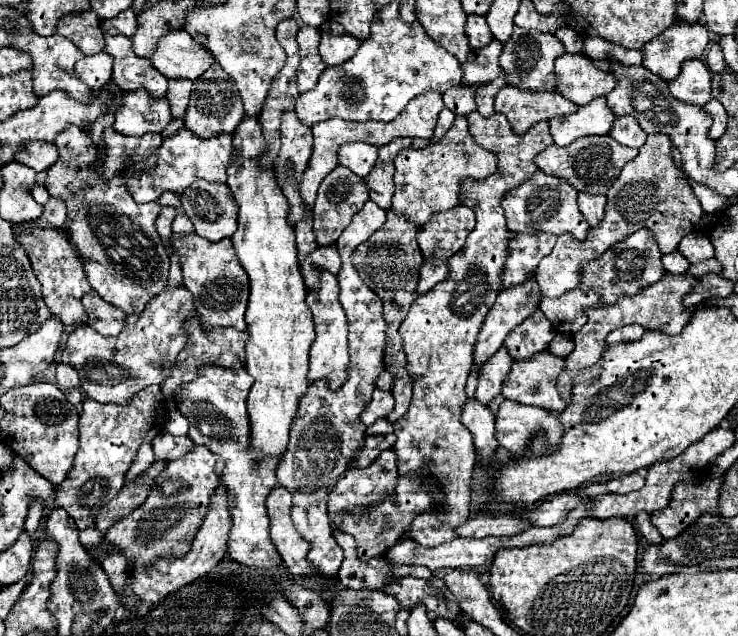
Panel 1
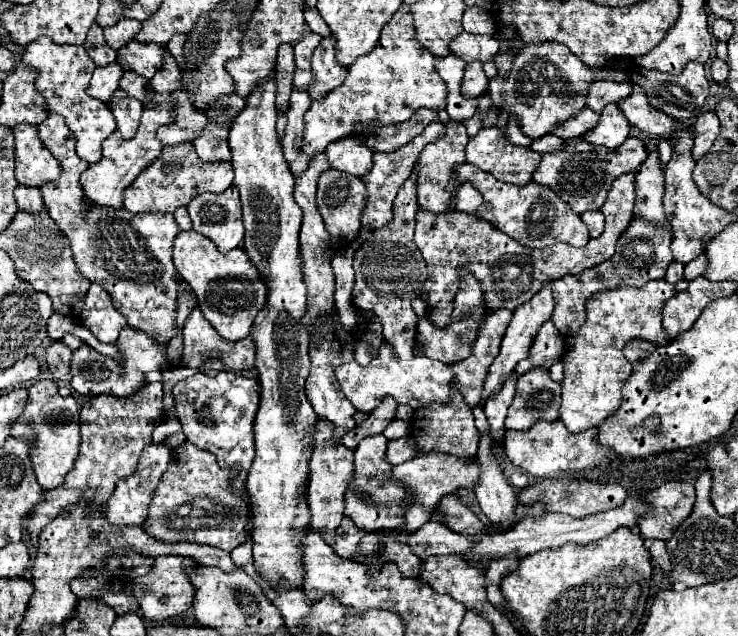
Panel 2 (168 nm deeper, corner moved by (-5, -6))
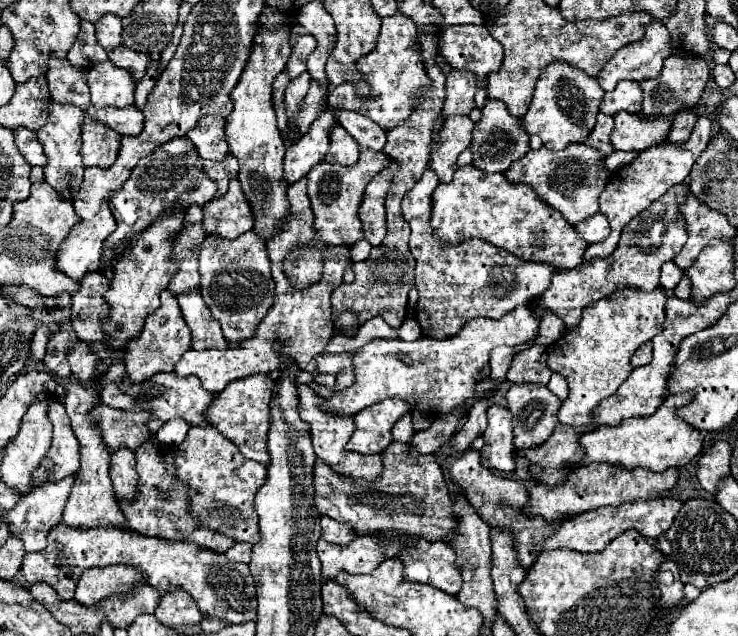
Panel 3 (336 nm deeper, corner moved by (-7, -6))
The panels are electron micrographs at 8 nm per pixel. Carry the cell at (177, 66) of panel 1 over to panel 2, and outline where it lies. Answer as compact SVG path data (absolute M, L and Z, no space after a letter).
M134 39L118 51L118 63L124 69L132 69L142 77L152 79L152 75L160 69L160 63L164 63L164 47L154 43L138 43Z

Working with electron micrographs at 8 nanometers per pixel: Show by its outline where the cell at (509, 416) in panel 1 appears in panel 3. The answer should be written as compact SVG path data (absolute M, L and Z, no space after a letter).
M686 391L686 395L670 395L654 415L650 417L632 417L624 419L616 427L600 427L594 433L586 433L580 437L580 445L586 451L586 457L582 463L620 463L626 469L642 467L650 471L664 471L668 467L680 467L686 465L690 459L694 459L704 445L704 437L698 429L690 427L686 421L682 421L676 411L678 407L684 407L694 399L694 391Z

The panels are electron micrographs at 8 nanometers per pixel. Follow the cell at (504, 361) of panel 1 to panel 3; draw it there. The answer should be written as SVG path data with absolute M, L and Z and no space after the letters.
M492 405L488 411L488 427L482 433L484 437L484 449L482 465L488 469L498 469L504 473L514 471L514 443L512 443L512 415L506 407Z

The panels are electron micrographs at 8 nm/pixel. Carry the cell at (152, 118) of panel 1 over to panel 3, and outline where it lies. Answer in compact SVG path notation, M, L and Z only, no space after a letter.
M88 107L88 115L104 123L106 127L118 131L118 135L138 135L144 127L144 115L138 107L124 107L124 109L106 107L96 111L90 111Z

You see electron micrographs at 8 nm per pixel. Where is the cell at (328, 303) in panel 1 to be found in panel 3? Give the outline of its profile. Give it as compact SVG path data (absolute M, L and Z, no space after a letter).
M300 387L298 393L302 395L302 403L300 403L300 415L302 421L310 425L310 437L314 443L314 453L318 459L322 459L326 465L330 465L336 473L350 477L350 479L378 479L378 475L382 473L382 459L380 455L360 455L360 453L346 453L344 445L348 443L350 435L354 433L354 419L352 417L338 417L332 413L324 413L320 409L318 403L322 403L324 399L318 397L312 389Z

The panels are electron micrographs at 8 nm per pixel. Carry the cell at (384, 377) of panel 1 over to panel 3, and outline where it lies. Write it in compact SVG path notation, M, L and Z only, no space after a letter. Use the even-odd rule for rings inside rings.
M518 305L514 311L502 319L472 319L462 327L456 337L450 339L430 339L420 337L412 343L400 339L374 339L352 357L356 369L356 383L344 391L334 393L330 399L322 401L322 409L342 417L354 417L358 411L384 401L388 397L404 399L416 411L426 411L432 415L444 415L462 405L474 395L476 377L482 373L490 359L490 351L498 345L522 345L538 335L540 319L528 305ZM398 353L410 353L412 365L398 359Z

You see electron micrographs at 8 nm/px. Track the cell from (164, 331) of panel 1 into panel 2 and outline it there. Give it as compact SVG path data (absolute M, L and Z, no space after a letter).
M124 327L118 339L118 351L124 357L124 363L118 365L114 357L106 357L92 349L90 345L80 345L80 349L72 351L72 361L70 361L70 371L72 371L72 387L80 395L116 395L116 397L128 397L134 395L146 381L146 373L150 371L166 371L170 365L168 359L168 343L158 343L152 335L142 333L132 327Z

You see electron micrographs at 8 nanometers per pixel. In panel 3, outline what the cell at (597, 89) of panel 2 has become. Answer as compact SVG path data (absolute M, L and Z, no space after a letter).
M620 81L614 91L606 93L600 105L604 115L616 115L618 111L640 113L642 109L642 87L636 81Z

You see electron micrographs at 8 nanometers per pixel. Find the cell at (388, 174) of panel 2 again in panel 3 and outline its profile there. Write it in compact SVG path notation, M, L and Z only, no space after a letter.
M392 161L390 167L382 169L364 189L364 199L360 203L360 221L364 225L364 239L378 247L386 235L386 213L384 213L384 199L390 189L392 177L398 171L398 163Z

